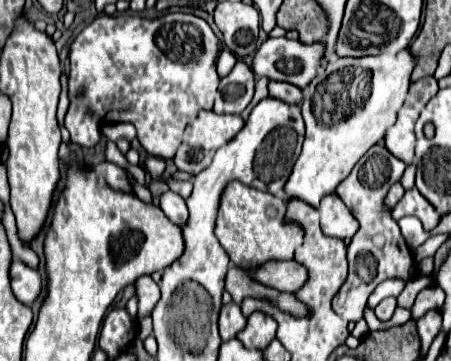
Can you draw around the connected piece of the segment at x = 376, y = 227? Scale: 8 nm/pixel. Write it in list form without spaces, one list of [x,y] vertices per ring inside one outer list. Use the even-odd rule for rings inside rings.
[[[378,141],[354,165],[352,173],[336,187],[336,195],[346,203],[346,207],[360,225],[348,245],[348,279],[332,299],[332,309],[348,323],[362,319],[364,305],[376,285],[390,277],[400,277],[404,281],[412,281],[416,277],[416,263],[412,251],[400,235],[398,223],[390,217],[390,209],[384,205],[388,189],[402,177],[404,169],[406,163],[396,159],[386,149],[384,141]]]

